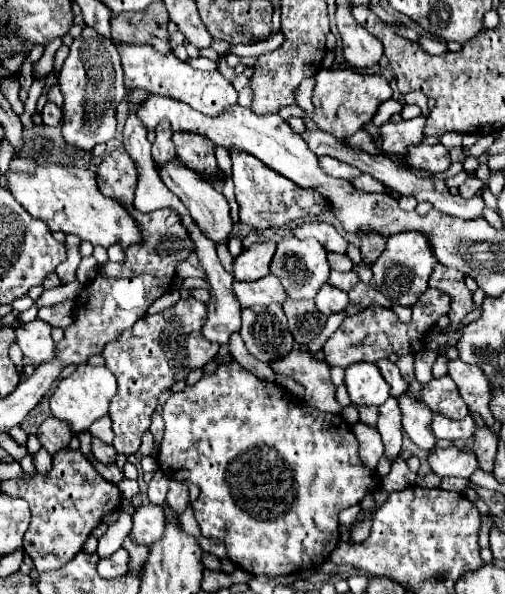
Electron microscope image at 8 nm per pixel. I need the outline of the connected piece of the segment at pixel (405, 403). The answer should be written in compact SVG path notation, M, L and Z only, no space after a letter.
M401 395L397 401L399 401L399 407L401 407L401 415L403 415L403 429L409 435L409 439L425 451L435 449L437 437L429 429L433 413L415 397Z

